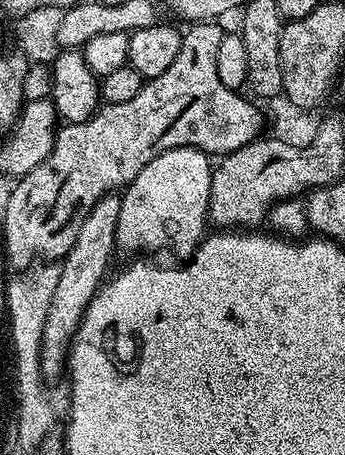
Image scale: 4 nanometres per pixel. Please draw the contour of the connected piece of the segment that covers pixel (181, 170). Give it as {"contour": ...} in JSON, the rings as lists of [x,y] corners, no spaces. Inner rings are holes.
{"contour":[[[192,146],[185,148],[173,148],[169,152],[161,152],[122,191],[120,204],[121,216],[117,216],[117,234],[115,245],[123,250],[163,250],[171,246],[176,254],[176,259],[186,260],[195,253],[199,243],[205,237],[205,231],[209,226],[209,196],[211,195],[212,159],[204,150],[198,150]]]}

